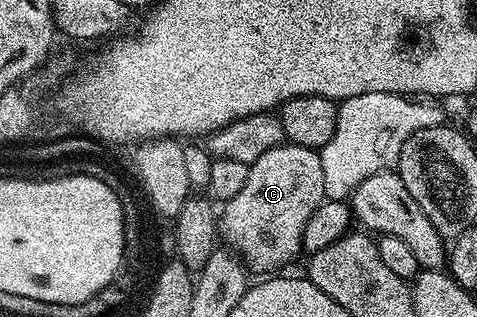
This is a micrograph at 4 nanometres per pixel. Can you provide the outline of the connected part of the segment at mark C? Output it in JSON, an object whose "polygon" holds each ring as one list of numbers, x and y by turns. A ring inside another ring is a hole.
{"polygon":[[286,141,279,143,269,153,261,153,255,163,249,166,249,178,245,180,245,186,237,197,226,200,222,204,221,214,217,219,217,231,220,236,228,239,230,246,237,249,244,264,252,272,267,271,263,273,275,273,278,267,294,261,303,251,303,234,305,225,309,225,309,217,325,201,323,190,325,189,325,177,321,174,321,157,318,151,302,147,296,143]]}

